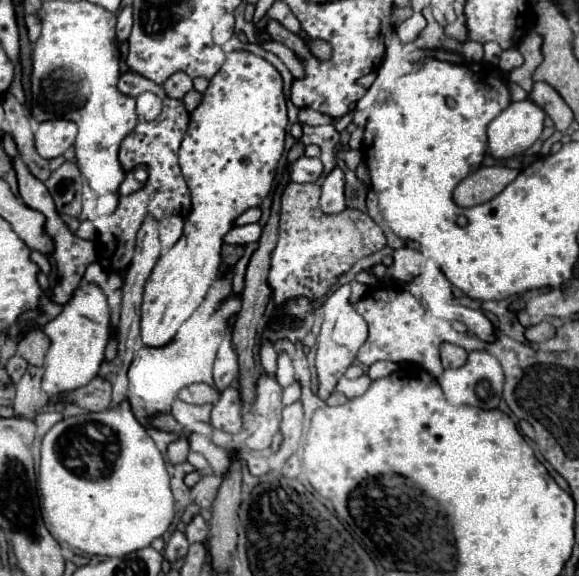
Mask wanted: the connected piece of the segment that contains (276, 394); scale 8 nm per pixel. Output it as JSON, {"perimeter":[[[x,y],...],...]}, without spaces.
{"perimeter":[[[262,373],[256,383],[256,407],[254,407],[254,427],[246,439],[250,449],[266,449],[270,447],[272,435],[280,425],[282,411],[282,387],[274,375]]]}

